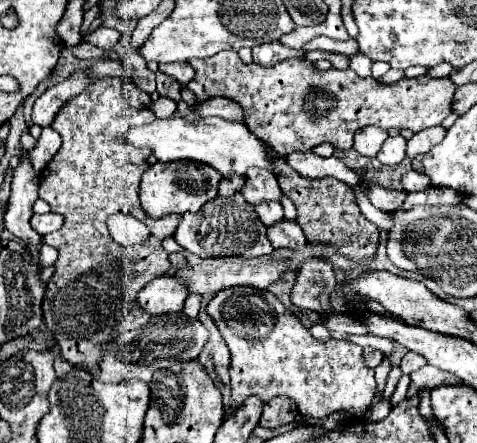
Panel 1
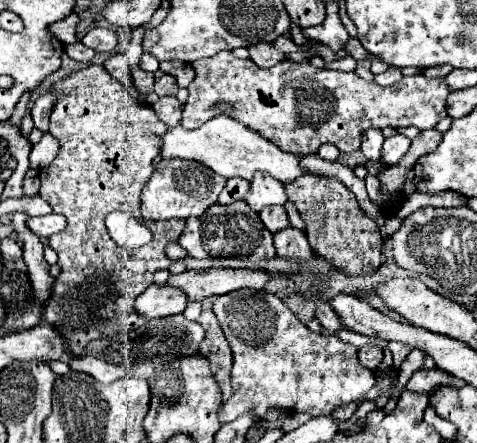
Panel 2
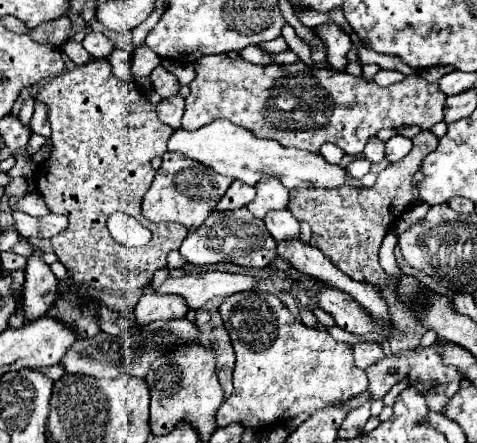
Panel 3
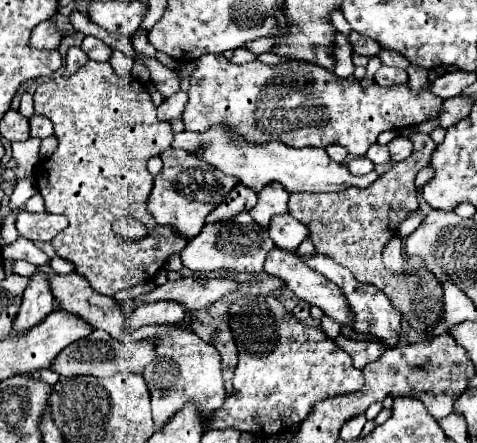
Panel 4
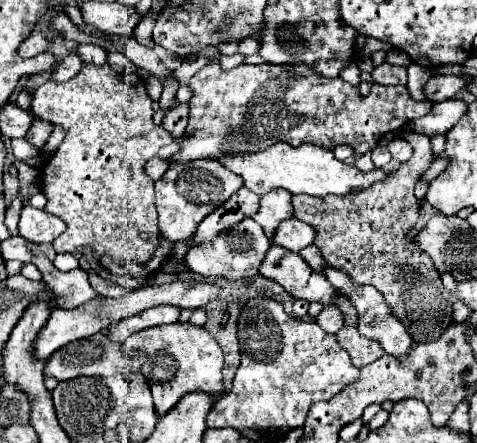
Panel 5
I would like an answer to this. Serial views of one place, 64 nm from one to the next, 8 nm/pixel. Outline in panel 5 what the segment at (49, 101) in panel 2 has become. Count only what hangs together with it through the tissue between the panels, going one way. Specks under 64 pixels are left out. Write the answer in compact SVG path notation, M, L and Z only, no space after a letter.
M34 120L32 128L30 128L30 130L28 130L28 134L26 134L26 140L28 140L28 142L30 142L38 152L42 152L44 144L46 144L46 140L48 140L48 136L50 136L50 130L52 130L50 122Z

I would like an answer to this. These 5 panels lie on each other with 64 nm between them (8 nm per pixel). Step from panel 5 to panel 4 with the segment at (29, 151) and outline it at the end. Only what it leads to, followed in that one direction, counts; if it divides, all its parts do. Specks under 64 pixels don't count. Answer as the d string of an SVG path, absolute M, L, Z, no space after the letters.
M28 138L24 142L12 144L14 160L18 162L18 168L16 168L18 178L32 178L34 176L34 166L38 164L38 148L40 148L38 138Z

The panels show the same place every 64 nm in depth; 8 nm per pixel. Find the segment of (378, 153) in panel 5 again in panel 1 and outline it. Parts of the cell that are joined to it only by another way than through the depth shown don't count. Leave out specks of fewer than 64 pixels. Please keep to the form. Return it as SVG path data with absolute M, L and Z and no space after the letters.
M376 126L362 128L360 132L356 132L354 150L358 150L366 158L374 158L380 152L380 146L386 138L388 138L388 132L382 128L376 128Z

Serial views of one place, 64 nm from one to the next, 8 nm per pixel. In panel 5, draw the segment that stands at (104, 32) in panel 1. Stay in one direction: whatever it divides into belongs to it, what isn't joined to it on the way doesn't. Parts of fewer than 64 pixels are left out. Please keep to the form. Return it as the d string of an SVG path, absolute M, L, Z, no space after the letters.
M80 44L74 52L80 56L82 66L90 66L90 64L102 66L102 64L106 64L106 54L102 52L102 48L96 48L92 44Z

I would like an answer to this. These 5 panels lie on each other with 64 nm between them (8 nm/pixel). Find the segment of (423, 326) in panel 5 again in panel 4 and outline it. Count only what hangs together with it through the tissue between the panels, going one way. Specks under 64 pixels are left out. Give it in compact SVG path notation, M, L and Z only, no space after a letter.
M412 132L408 134L414 144L414 152L408 160L392 166L390 172L382 174L368 188L348 188L336 194L290 194L290 214L310 228L310 238L316 252L332 258L340 266L346 266L356 280L380 288L390 296L392 306L398 312L410 312L418 316L418 330L424 336L432 336L432 330L442 322L444 312L444 292L434 274L424 266L420 258L412 258L404 252L406 270L402 274L390 272L382 262L382 250L386 242L398 236L400 224L418 210L418 196L414 178L430 164L436 144L428 134Z

